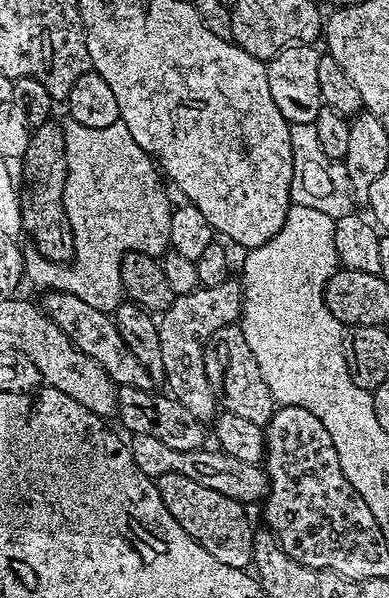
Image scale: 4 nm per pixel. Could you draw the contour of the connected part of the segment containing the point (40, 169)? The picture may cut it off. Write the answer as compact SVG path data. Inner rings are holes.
M48 120L43 123L41 126L36 126L32 129L31 139L29 140L29 144L25 148L25 152L23 153L23 157L21 159L21 165L23 165L23 186L21 182L21 189L18 191L17 199L19 202L19 214L20 220L22 222L22 233L24 235L28 234L31 237L31 242L36 246L37 249L40 250L41 253L44 254L46 261L51 264L63 264L68 261L72 257L73 251L71 249L71 237L69 235L69 227L67 225L66 214L63 211L63 184L67 179L67 161L64 160L63 156L63 131L60 129L58 125L54 126L54 121Z

